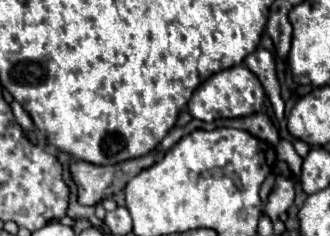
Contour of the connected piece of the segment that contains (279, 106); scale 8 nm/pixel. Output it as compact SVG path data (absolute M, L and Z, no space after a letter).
M258 48L244 62L258 76L258 80L262 82L262 86L266 90L266 96L270 98L270 102L274 106L276 118L282 120L284 118L285 104L282 96L280 96L280 84L278 84L278 78L276 78L274 54L264 50L264 48Z

